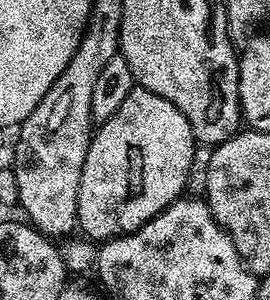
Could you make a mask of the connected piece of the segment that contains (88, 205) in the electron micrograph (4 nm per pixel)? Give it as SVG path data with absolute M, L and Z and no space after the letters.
M135 86L131 94L127 94L123 106L119 106L119 110L115 110L115 114L111 114L111 118L92 133L77 195L80 231L85 231L82 233L90 241L104 242L139 230L139 226L155 218L169 204L174 204L186 191L194 147L193 131L183 113L167 102L167 98L159 98L159 94L151 94L151 90Z

